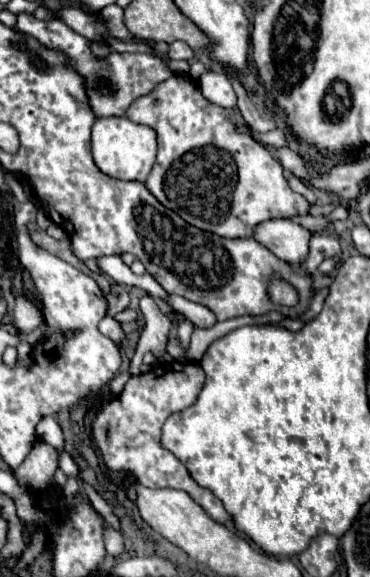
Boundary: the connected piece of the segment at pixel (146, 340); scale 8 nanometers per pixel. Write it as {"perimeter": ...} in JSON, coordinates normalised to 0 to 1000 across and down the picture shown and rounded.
{"perimeter":[[[389,510],[378,516],[378,541],[395,555],[395,565],[373,589],[362,620],[351,624],[351,634],[346,634],[346,648],[357,648],[357,652],[378,648],[384,617],[395,610],[411,610],[422,617],[422,624],[432,624],[449,614],[449,593],[454,593],[454,572],[459,572],[459,551],[432,541],[427,527],[416,523],[416,516],[405,510]]]}

